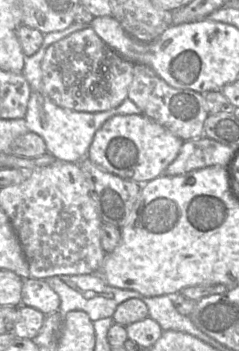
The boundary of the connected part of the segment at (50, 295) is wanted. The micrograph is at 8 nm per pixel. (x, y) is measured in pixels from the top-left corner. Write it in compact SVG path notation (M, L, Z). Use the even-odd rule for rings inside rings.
M29 277L23 279L21 305L36 308L48 315L58 311L60 297L45 279Z

